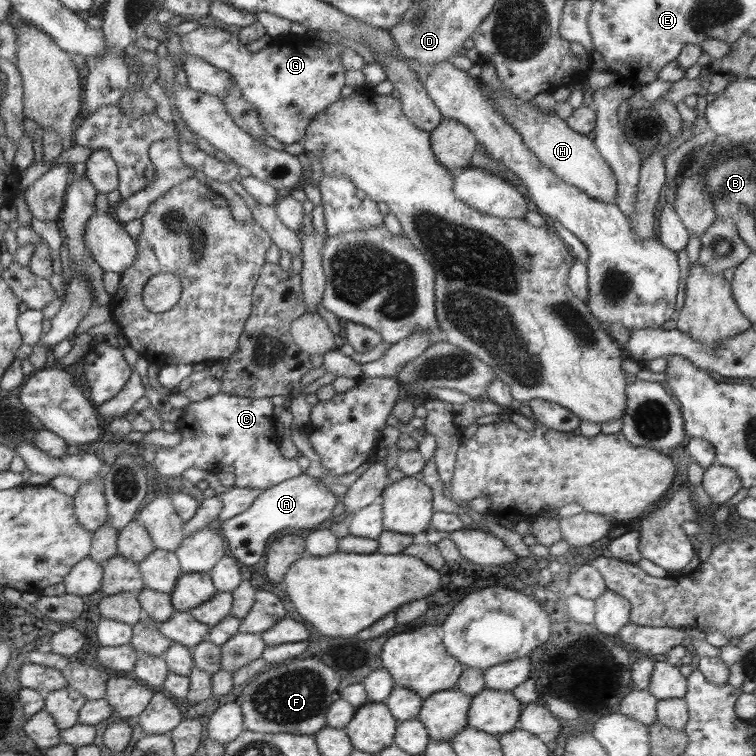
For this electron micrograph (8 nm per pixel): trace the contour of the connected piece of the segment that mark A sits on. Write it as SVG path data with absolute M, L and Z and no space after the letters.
M304 472L262 490L247 509L222 521L219 534L227 542L229 554L240 564L249 566L263 558L269 538L281 536L286 527L301 533L304 530L311 531L317 524L332 516L336 502L338 500L329 487Z

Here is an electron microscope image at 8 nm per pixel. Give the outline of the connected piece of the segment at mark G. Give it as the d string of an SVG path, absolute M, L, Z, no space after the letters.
M201 25L180 36L180 45L186 56L205 60L215 68L227 71L243 98L257 112L263 130L285 145L301 141L305 127L315 114L334 103L346 91L339 44L325 39L329 49L320 50L307 36L291 33L288 38L280 36L273 40L259 52L249 52L245 44L241 44L238 34Z

